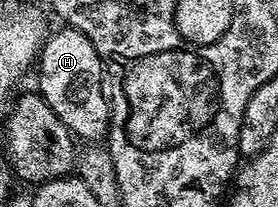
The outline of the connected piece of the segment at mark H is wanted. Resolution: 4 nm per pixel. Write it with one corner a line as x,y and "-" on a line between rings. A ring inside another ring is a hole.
72,28
60,29
54,34
52,31
44,39
39,55
41,79
38,80
36,89
70,134
78,139
104,139
109,133
111,107
101,91
101,57
97,55
93,42
83,36
83,32

